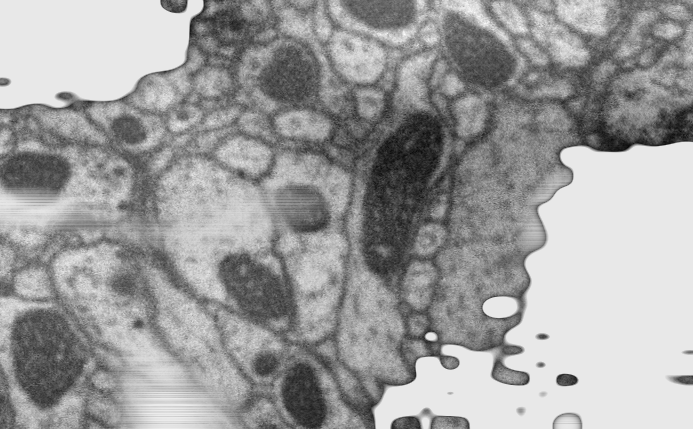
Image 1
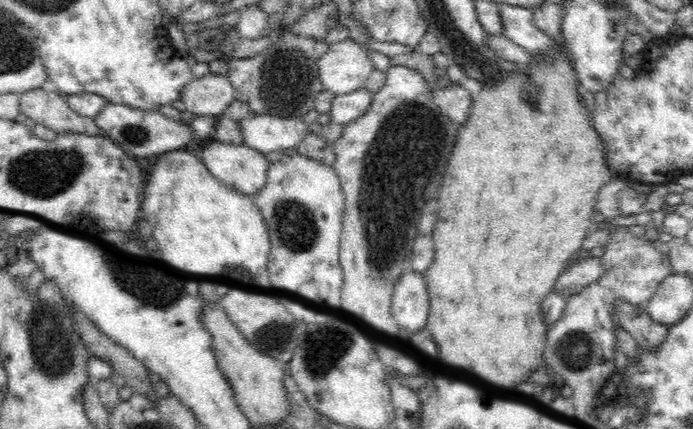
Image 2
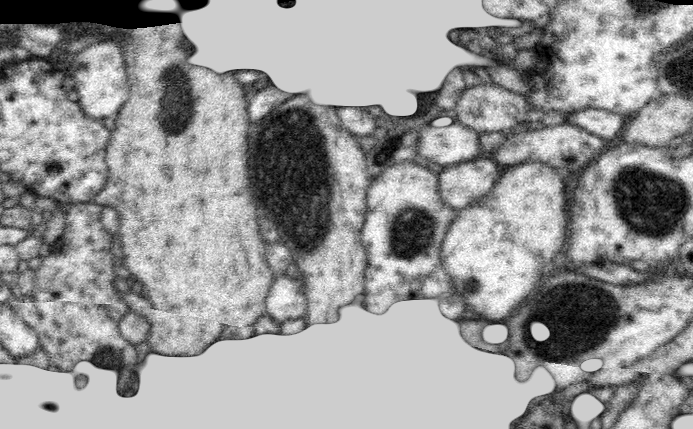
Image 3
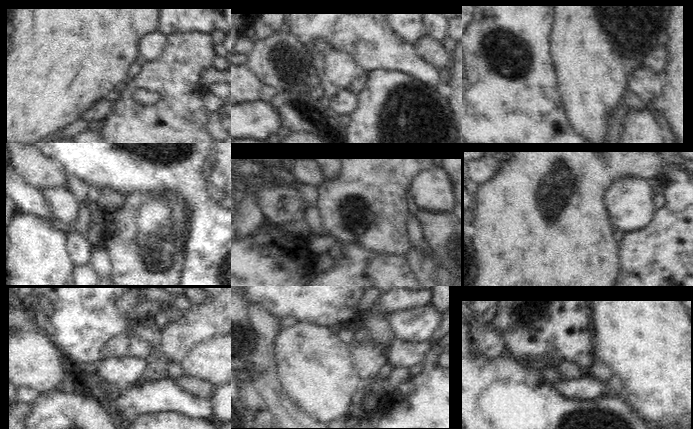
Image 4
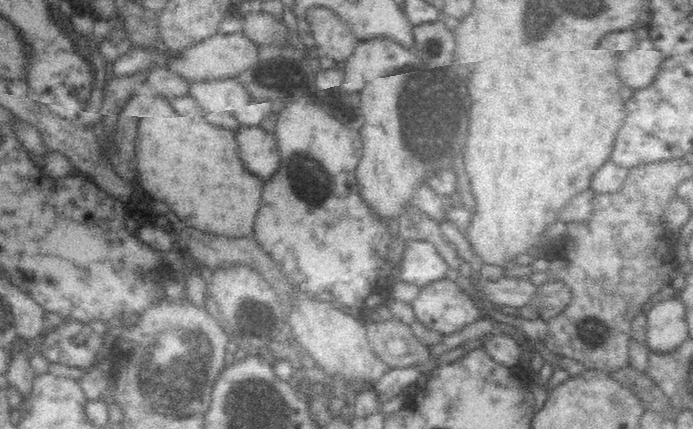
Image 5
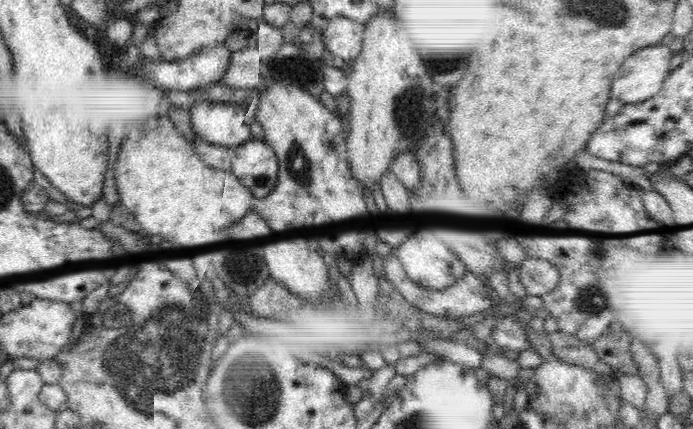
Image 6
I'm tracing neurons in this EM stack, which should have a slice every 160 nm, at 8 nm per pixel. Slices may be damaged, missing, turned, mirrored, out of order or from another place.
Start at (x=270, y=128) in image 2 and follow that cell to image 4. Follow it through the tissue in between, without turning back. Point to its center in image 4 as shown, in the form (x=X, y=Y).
(x=253, y=120)

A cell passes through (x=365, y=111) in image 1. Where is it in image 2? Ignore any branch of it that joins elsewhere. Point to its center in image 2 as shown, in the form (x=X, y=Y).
(x=347, y=108)

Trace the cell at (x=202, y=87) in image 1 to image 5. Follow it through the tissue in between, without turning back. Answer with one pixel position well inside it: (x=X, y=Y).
(x=223, y=57)

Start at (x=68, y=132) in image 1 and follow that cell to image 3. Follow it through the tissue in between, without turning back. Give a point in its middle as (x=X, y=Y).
(x=662, y=120)

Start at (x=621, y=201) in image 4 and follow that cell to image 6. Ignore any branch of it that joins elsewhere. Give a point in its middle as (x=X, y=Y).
(x=641, y=76)

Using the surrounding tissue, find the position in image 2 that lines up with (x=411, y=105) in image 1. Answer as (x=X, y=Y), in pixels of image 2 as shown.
(x=403, y=112)

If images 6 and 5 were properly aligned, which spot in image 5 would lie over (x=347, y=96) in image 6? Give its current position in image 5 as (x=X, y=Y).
(x=361, y=91)

